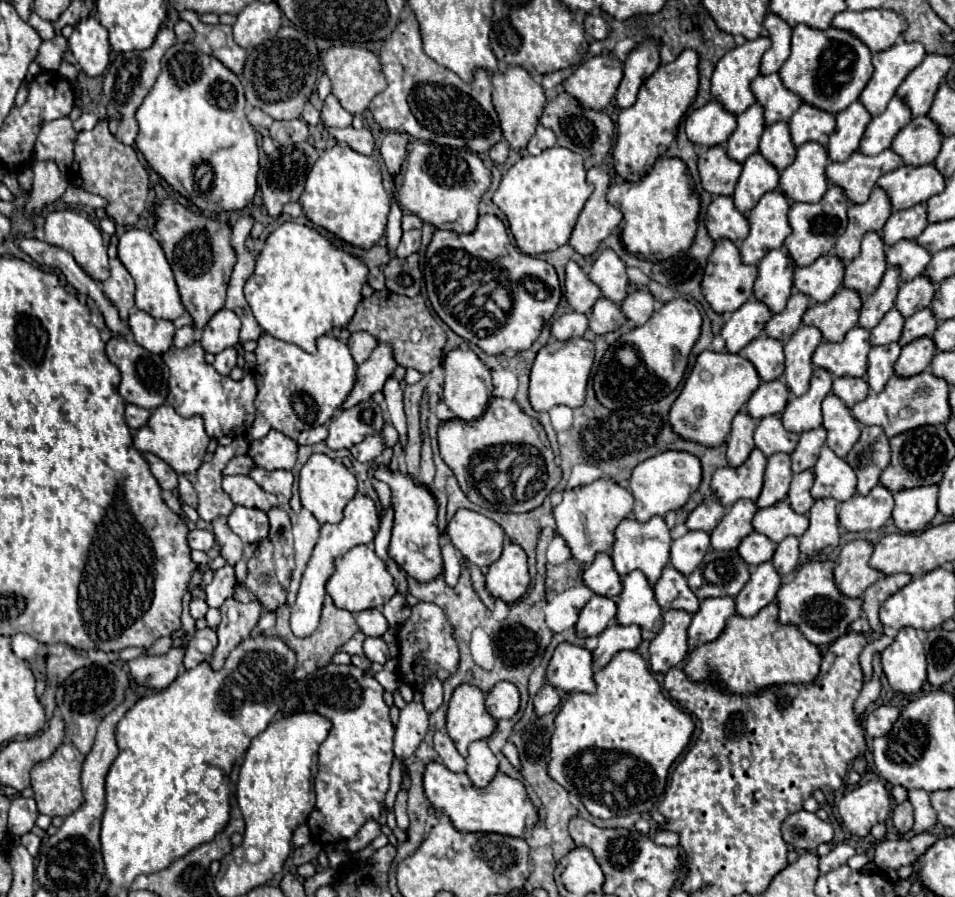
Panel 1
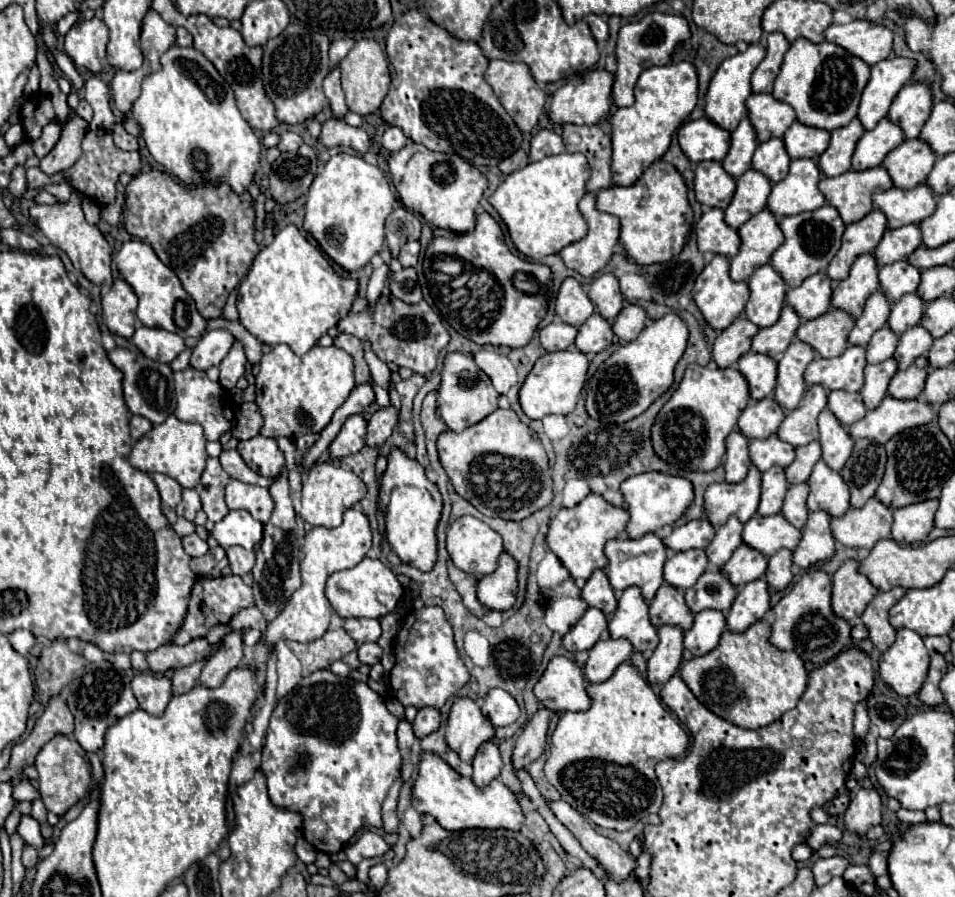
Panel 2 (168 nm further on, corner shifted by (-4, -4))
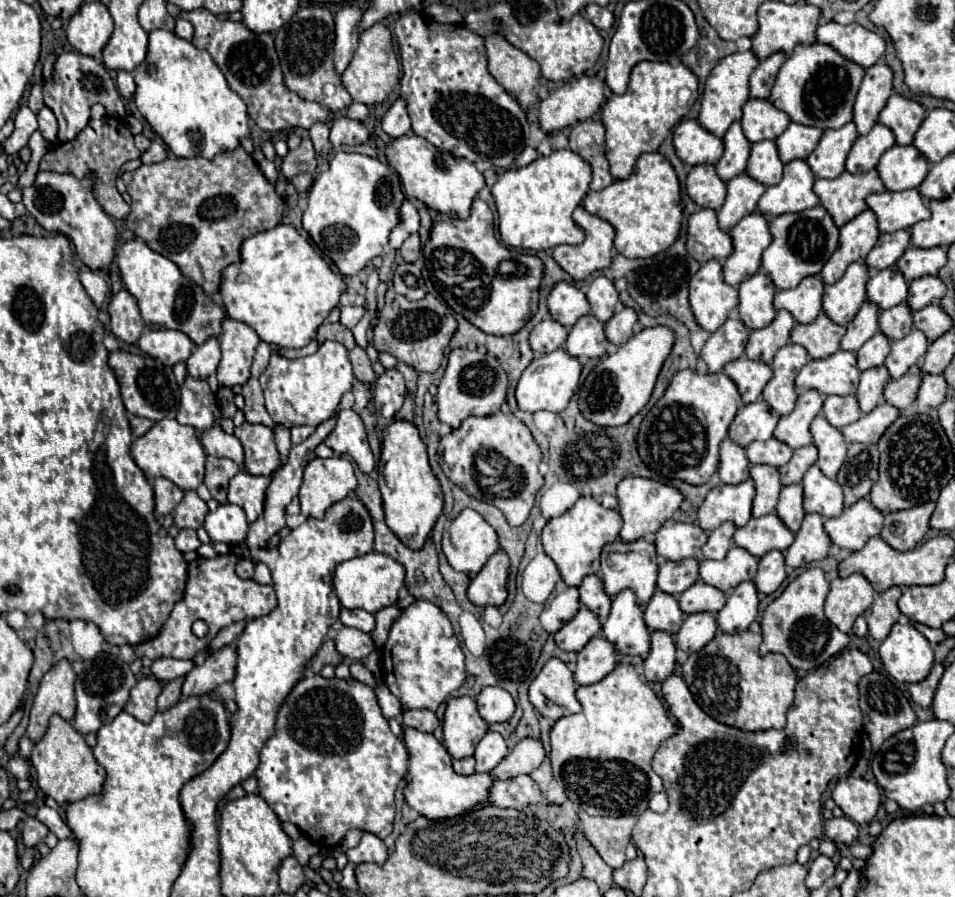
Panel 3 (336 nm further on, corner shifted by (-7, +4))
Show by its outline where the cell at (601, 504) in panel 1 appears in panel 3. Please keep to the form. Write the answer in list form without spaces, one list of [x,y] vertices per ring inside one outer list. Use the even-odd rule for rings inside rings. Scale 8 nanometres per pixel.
[[[583,496],[575,502],[575,506],[571,510],[567,510],[565,514],[551,518],[543,532],[541,532],[541,540],[543,540],[543,550],[553,558],[553,562],[557,564],[561,578],[569,584],[569,586],[579,586],[581,580],[587,574],[595,574],[599,570],[599,556],[601,556],[601,548],[607,542],[613,542],[619,538],[619,530],[623,526],[623,518],[617,510],[605,508],[603,504],[599,504],[595,498],[591,496]]]

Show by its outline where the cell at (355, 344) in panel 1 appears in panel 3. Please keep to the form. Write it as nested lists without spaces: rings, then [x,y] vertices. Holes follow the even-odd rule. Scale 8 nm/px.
[[[329,322],[321,324],[319,330],[317,330],[317,340],[319,340],[319,344],[323,344],[325,340],[337,340],[337,342],[345,344],[347,350],[353,350],[355,344],[357,344],[355,338],[353,338],[353,332],[339,322],[337,324],[329,324]]]

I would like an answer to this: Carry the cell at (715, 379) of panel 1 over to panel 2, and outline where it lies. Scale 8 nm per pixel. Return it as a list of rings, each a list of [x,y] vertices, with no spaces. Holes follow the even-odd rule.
[[[700,364],[688,366],[682,382],[676,388],[676,392],[662,406],[662,410],[658,412],[658,416],[652,424],[652,448],[654,448],[656,456],[660,456],[660,460],[664,460],[668,464],[680,466],[682,470],[692,470],[692,472],[716,470],[722,464],[722,458],[726,454],[724,440],[734,430],[738,416],[748,406],[748,400],[750,400],[748,384],[738,370],[734,370],[734,368],[724,368],[724,370],[712,368],[710,370],[710,368],[700,366]]]

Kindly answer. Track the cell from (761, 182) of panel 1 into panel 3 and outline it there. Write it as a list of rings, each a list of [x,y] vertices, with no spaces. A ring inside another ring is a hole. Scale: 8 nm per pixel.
[[[739,174],[727,182],[727,198],[717,212],[719,226],[731,230],[743,216],[757,210],[757,202],[765,192],[765,184],[757,182],[749,174]]]

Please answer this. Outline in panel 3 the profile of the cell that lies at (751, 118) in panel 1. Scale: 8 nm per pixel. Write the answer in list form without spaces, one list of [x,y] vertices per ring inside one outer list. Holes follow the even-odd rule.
[[[735,122],[723,136],[723,144],[725,144],[725,152],[723,152],[721,160],[717,162],[715,170],[727,182],[727,180],[739,176],[741,172],[745,172],[749,152],[751,152],[751,142],[745,138],[741,124]]]

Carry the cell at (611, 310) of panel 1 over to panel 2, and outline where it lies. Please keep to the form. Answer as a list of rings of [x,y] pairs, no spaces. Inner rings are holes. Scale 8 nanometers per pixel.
[[[594,312],[580,328],[574,340],[574,346],[584,354],[604,352],[612,344],[614,332],[608,320],[604,320],[598,312]]]

